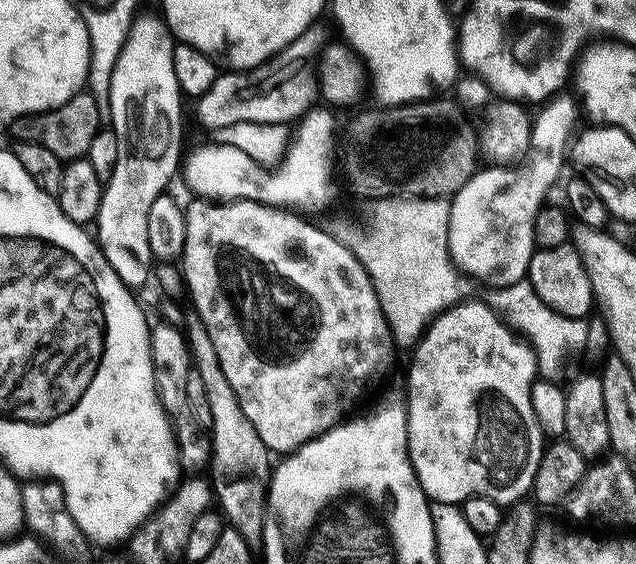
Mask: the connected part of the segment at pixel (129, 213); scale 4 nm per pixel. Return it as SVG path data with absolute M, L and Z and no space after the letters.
M161 16L138 17L130 22L130 30L126 36L124 47L114 64L112 79L110 80L110 116L109 124L115 134L123 142L120 149L121 156L130 160L126 165L126 179L129 183L118 191L107 186L102 193L102 206L96 218L98 233L96 240L102 254L108 259L108 263L120 275L120 279L126 285L137 287L152 277L152 258L148 247L148 211L152 203L167 192L166 184L174 177L174 172L179 172L178 156L182 153L182 101L184 94L182 88L176 83L176 71L172 67L172 55L174 54L175 38L166 26Z

